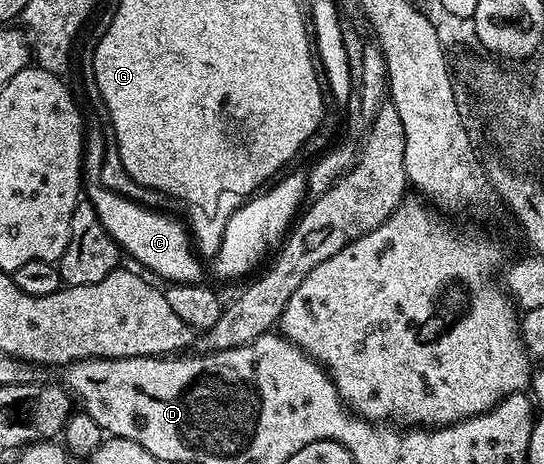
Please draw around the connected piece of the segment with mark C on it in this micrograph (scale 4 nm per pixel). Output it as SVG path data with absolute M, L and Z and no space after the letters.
M100 129L89 130L84 140L84 161L82 164L82 179L86 187L86 199L94 205L94 209L98 213L98 217L102 221L102 225L106 227L106 233L110 233L110 237L114 237L114 241L120 247L121 252L125 256L128 255L132 259L137 259L141 263L139 266L143 268L145 272L153 271L157 275L157 280L165 279L165 284L171 285L173 283L199 283L206 275L206 267L202 262L201 256L193 248L193 244L190 242L189 232L186 230L185 224L179 219L167 219L164 213L159 210L153 210L150 207L144 207L140 203L136 203L134 200L127 199L124 196L120 196L116 192L111 192L110 189L104 188L99 181L99 174L102 168L102 159L104 151L104 137Z

